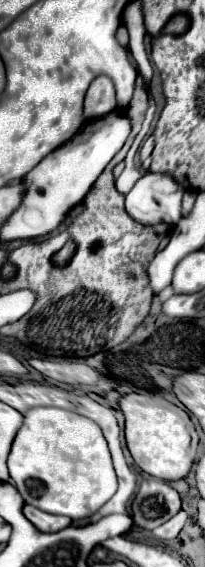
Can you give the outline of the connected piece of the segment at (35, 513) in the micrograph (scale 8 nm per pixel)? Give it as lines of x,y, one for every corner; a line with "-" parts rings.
30,504
24,506
24,516
28,520
32,520
32,524
42,530
42,532
60,532
64,528
68,528
72,524
72,520
68,516
56,516
56,514
48,514
48,512
42,512

